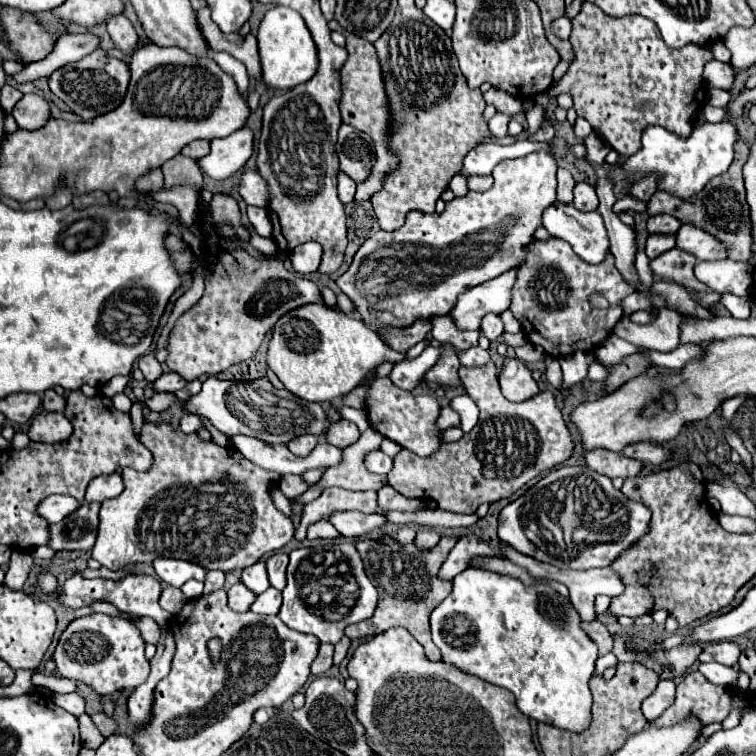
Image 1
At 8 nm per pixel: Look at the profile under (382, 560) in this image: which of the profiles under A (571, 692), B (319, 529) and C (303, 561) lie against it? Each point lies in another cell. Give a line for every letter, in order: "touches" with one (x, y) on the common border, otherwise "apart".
A: touches (429, 622)
B: apart
C: touches (371, 583)

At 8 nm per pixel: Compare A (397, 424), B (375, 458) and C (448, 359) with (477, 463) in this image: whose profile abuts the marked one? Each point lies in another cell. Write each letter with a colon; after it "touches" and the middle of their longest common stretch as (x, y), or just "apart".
A: touches (420, 455)
B: touches (391, 467)
C: touches (459, 376)

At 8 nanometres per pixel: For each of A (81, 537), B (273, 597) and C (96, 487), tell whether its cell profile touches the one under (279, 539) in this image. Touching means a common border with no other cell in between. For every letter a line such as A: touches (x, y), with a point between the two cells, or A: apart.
A: touches (97, 527)
B: apart
C: touches (120, 493)

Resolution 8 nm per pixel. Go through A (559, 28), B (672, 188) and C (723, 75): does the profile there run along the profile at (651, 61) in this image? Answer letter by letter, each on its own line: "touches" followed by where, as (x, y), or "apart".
A: touches (571, 29)
B: touches (663, 127)
C: touches (703, 70)

